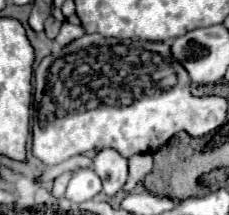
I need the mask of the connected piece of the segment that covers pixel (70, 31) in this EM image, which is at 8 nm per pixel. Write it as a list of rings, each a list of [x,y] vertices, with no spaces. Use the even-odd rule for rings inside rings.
[[[65,21],[65,23],[61,25],[61,31],[59,31],[59,35],[55,37],[55,41],[57,41],[59,45],[63,45],[63,47],[65,47],[65,45],[69,45],[71,41],[75,41],[77,37],[81,37],[83,33],[85,33],[85,31],[83,31],[81,27],[71,25],[71,23],[67,23],[67,21]]]

